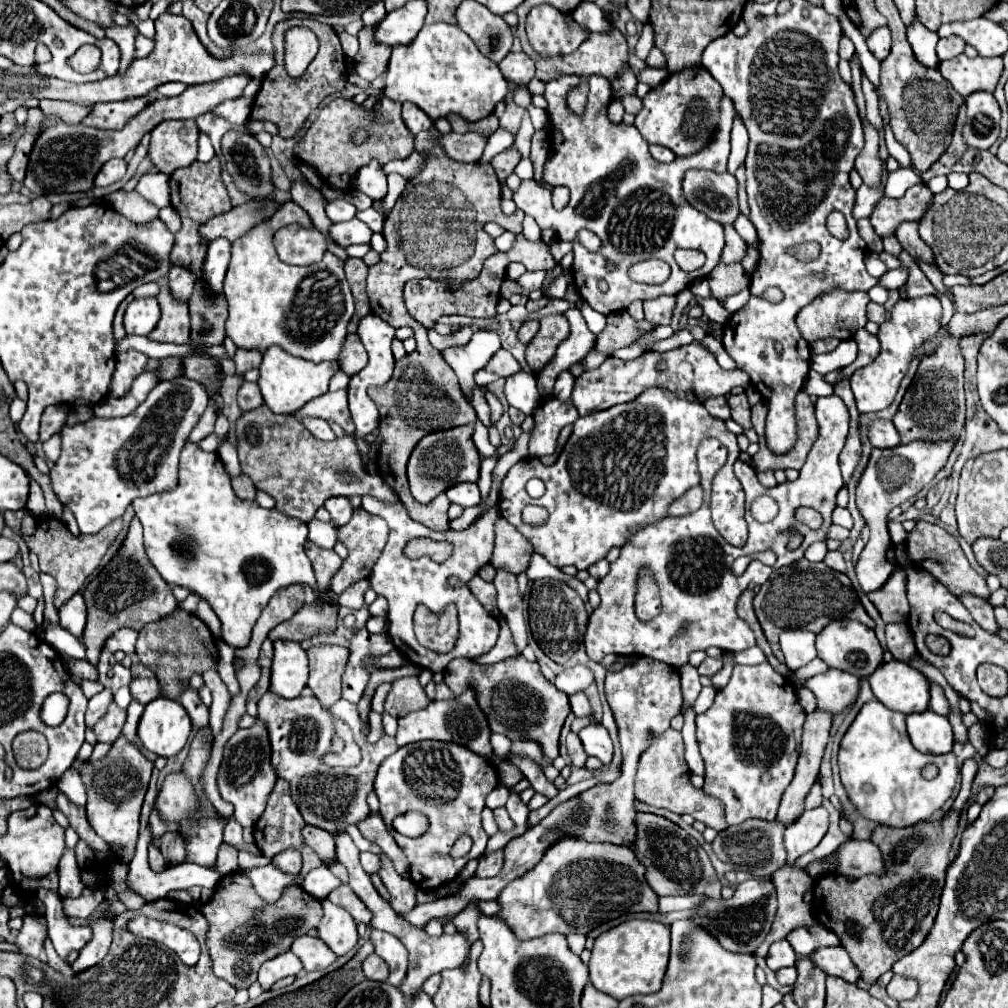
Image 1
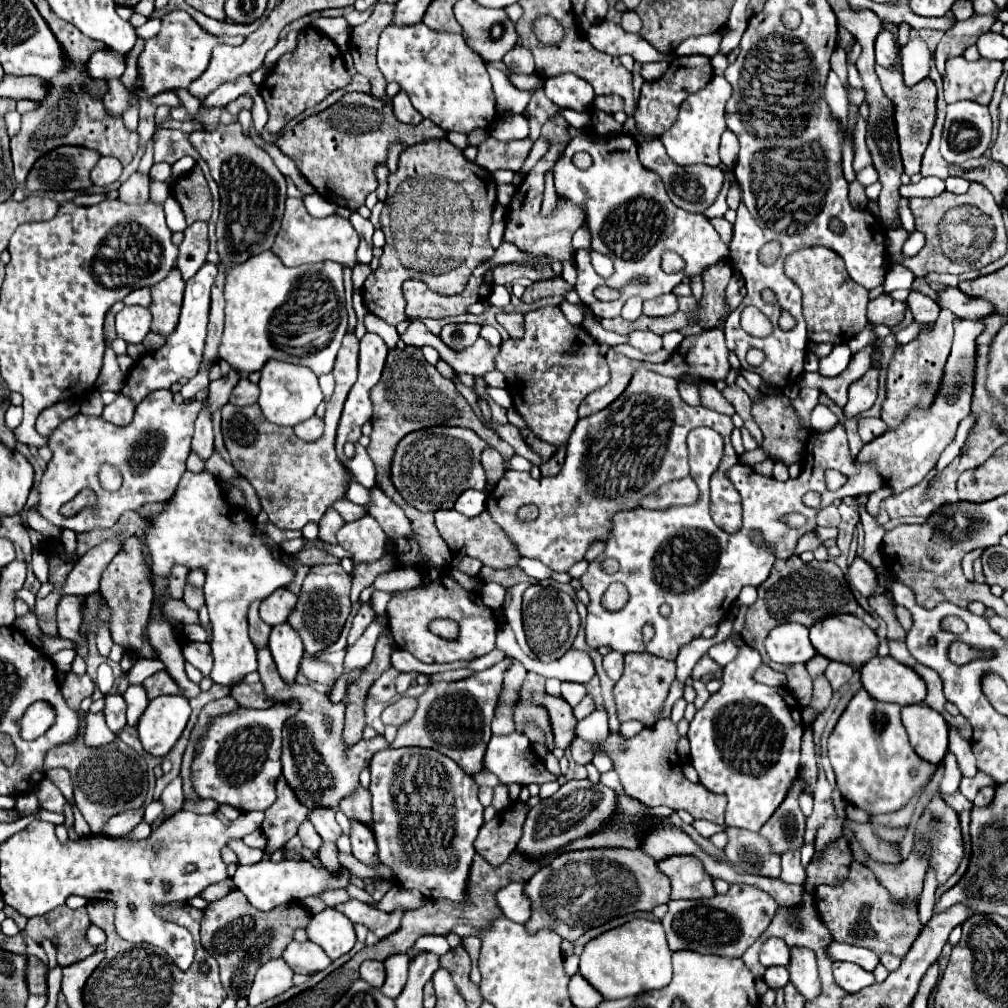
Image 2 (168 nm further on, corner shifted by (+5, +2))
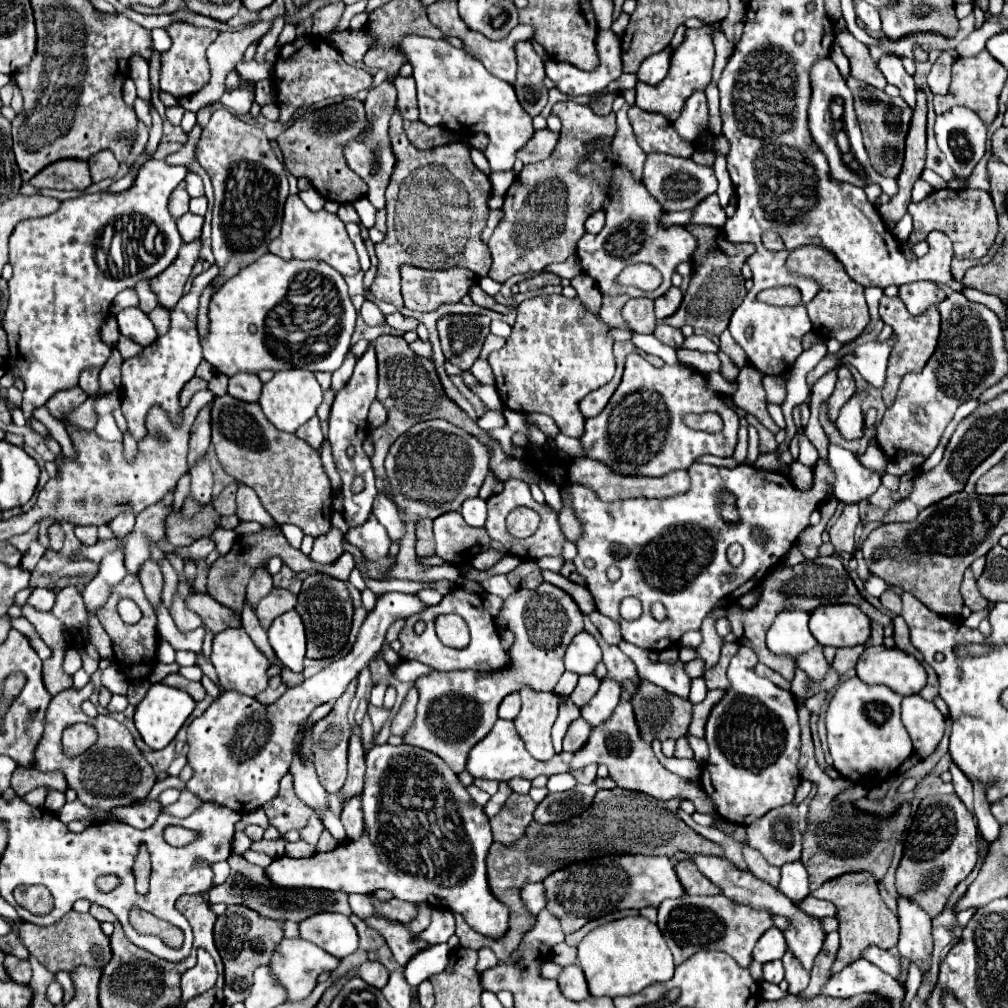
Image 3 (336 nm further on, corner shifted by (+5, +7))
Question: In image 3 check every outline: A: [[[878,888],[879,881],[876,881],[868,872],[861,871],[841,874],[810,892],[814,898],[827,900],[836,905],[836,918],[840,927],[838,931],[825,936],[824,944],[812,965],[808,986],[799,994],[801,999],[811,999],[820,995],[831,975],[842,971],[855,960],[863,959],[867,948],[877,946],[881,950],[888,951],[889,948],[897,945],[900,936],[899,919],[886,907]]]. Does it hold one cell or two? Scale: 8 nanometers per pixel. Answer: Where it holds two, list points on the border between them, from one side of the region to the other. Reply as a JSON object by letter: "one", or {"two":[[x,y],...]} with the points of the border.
{"A":{"two":[[838,931],[839,944],[831,964],[830,975]]}}

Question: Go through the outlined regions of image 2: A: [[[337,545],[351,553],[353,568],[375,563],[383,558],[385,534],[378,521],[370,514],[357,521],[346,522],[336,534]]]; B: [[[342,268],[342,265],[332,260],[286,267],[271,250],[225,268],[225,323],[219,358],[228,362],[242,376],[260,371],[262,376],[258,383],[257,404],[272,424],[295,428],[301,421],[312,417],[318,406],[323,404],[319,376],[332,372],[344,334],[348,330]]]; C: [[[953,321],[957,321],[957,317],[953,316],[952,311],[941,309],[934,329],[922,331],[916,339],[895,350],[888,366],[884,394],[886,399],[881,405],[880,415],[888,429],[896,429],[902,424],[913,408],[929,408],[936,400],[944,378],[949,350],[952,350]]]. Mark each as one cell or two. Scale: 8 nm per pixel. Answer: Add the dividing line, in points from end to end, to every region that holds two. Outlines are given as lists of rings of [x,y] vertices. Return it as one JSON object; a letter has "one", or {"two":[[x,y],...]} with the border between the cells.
{"A":"one","B":{"two":[[260,370],[269,359],[278,359],[308,366],[318,376]]},"C":"one"}

